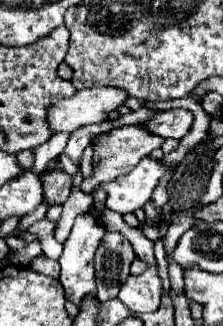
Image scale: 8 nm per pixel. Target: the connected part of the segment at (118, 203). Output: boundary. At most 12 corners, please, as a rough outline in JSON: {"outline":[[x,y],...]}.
{"outline":[[144,156],[132,172],[102,184],[106,208],[142,208],[172,166]]}

